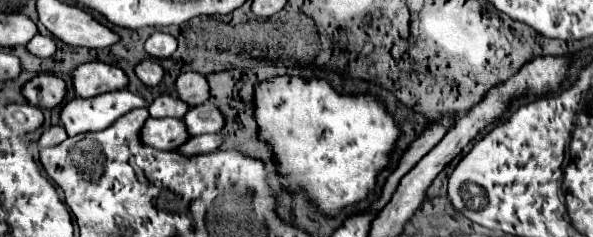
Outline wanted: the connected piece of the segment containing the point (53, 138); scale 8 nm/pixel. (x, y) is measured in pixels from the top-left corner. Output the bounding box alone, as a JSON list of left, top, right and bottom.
[40,125,66,147]

